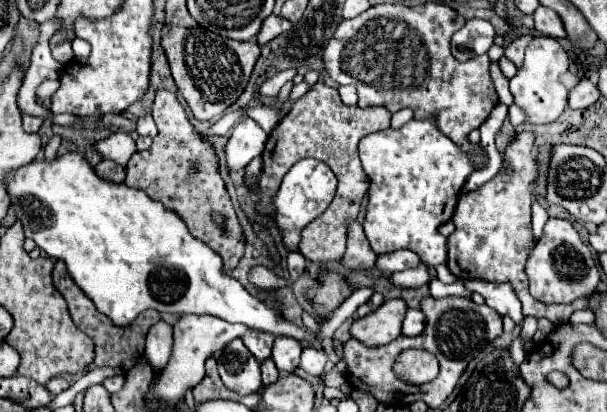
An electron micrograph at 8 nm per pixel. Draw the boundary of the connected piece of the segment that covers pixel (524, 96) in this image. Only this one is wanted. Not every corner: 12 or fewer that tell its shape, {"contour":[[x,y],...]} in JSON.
{"contour":[[535,37],[511,79],[531,125],[559,119],[569,67],[557,39]]}

